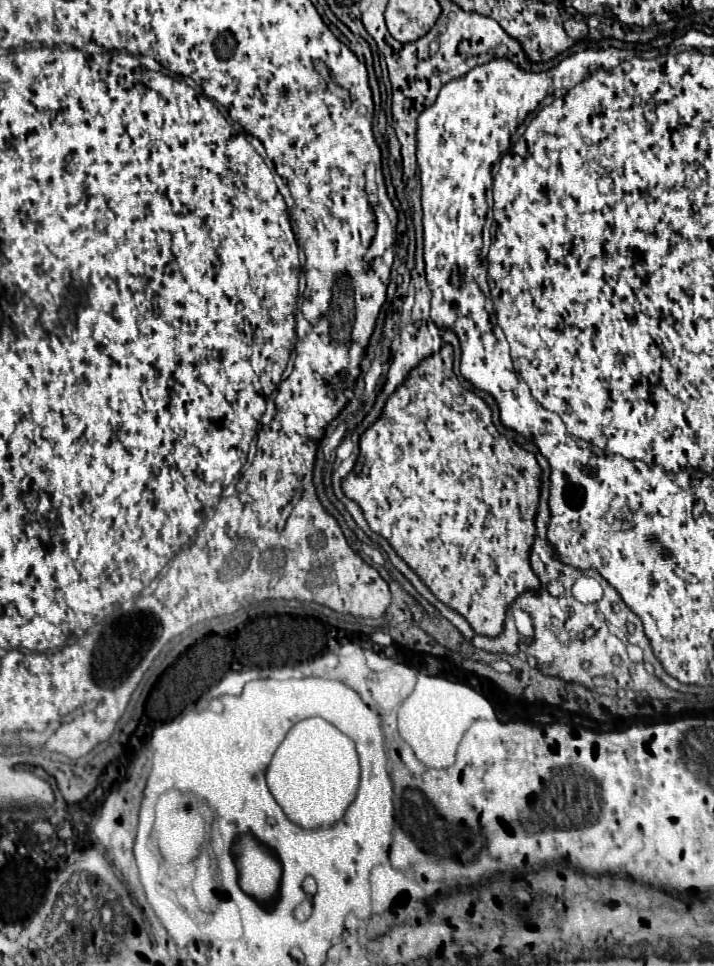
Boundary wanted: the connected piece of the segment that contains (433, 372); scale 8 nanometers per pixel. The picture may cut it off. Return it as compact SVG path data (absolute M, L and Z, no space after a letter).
M445 344L441 352L431 354L429 358L421 360L405 378L401 386L389 396L385 402L385 410L381 412L381 418L369 426L361 434L359 440L359 458L353 466L353 472L343 480L343 492L347 498L355 500L359 508L363 510L365 520L369 522L369 528L377 534L381 534L393 550L407 562L407 566L423 580L423 584L435 594L437 600L441 600L445 606L459 612L477 634L485 634L489 638L495 638L505 628L505 612L507 608L519 598L521 594L533 590L541 590L539 578L533 574L533 568L529 566L529 546L533 542L533 514L537 514L539 508L539 496L541 496L541 466L535 460L535 454L523 450L515 440L503 436L497 432L489 406L479 400L473 392L465 390L461 382L457 380L457 374L453 372L453 348L451 344Z

